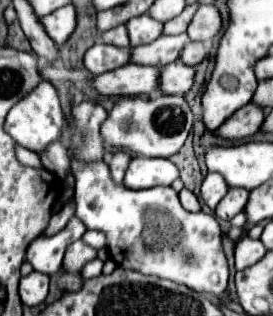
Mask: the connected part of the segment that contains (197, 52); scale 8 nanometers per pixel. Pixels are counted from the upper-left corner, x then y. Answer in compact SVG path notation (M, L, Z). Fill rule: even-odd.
M188 42L188 44L182 48L182 52L180 52L180 60L182 60L184 64L188 64L188 66L196 66L196 64L200 64L200 62L204 60L206 54L208 54L208 52L204 50L202 42Z

